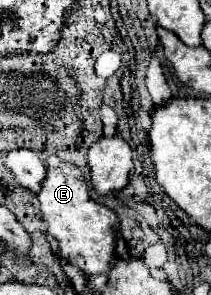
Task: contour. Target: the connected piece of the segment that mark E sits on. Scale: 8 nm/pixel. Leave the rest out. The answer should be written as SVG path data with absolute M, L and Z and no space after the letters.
M50 155L46 165L48 171L36 199L40 203L44 221L48 223L48 233L60 243L60 257L84 273L108 273L116 261L116 213L90 197L82 171L76 165L64 163L56 155Z

